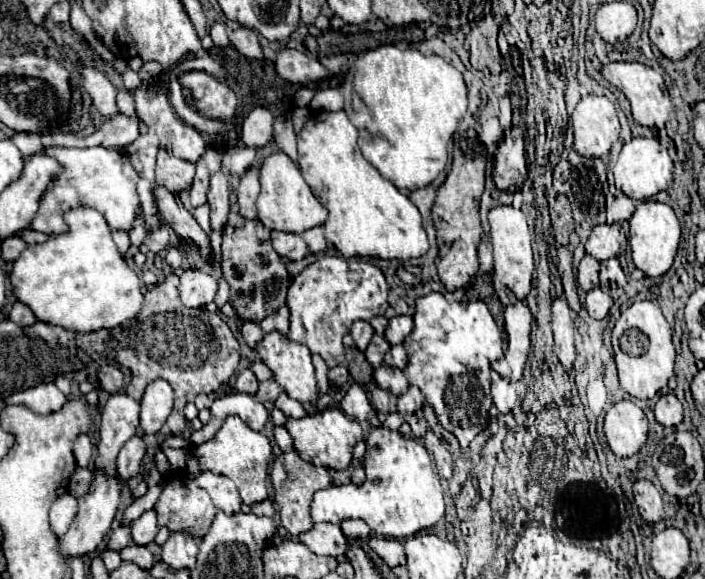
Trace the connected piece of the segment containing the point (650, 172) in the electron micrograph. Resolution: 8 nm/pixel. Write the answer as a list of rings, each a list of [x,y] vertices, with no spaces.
[[[655,137],[631,139],[629,143],[623,145],[619,159],[613,165],[616,188],[621,189],[627,197],[637,199],[637,201],[645,201],[645,199],[651,199],[653,195],[657,195],[659,191],[667,191],[673,183],[672,171],[673,161],[671,161],[667,149],[661,147],[661,143]]]

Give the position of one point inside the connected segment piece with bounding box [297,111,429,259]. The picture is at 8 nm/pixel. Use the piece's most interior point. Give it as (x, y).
(368, 216)

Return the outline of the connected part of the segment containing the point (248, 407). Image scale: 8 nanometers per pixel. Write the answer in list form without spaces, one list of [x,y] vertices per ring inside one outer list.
[[[231,393],[215,399],[211,405],[211,415],[211,421],[199,431],[203,439],[211,439],[227,415],[239,415],[253,431],[261,431],[269,419],[265,405],[255,395],[247,393]]]

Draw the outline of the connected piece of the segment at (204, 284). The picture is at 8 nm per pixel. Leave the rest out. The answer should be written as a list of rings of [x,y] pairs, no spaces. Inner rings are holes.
[[[185,269],[181,275],[181,299],[187,307],[203,307],[213,301],[217,293],[217,281],[199,271],[199,269]]]

